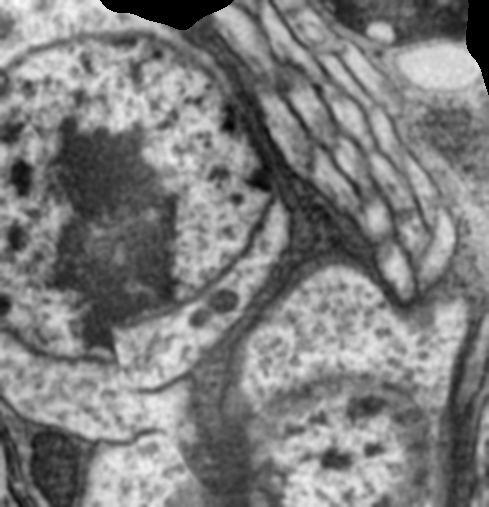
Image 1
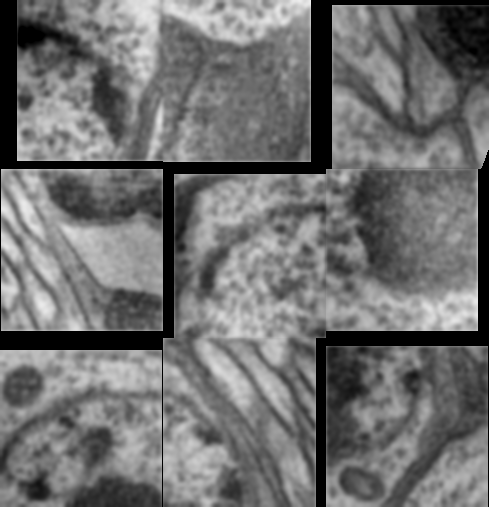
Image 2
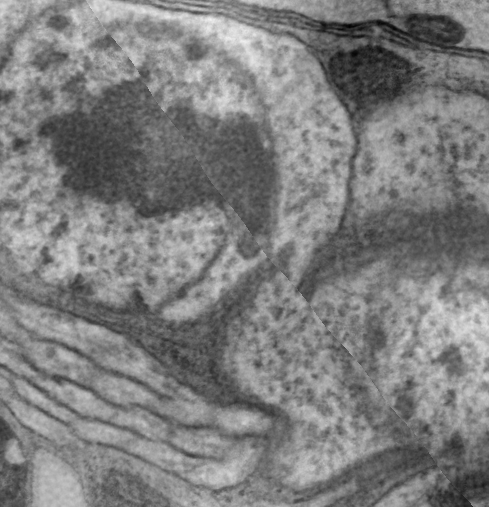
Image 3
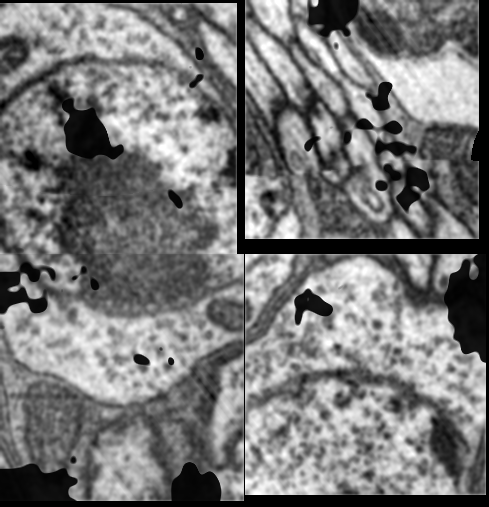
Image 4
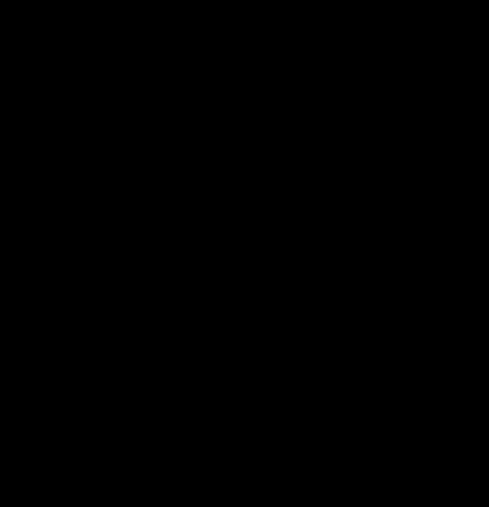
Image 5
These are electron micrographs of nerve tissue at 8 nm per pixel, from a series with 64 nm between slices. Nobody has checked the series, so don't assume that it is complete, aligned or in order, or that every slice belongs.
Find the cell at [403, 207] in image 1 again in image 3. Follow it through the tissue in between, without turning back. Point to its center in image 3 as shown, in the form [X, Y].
[143, 422]

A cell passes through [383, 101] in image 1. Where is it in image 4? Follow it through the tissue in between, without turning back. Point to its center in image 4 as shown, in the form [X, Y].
[353, 66]

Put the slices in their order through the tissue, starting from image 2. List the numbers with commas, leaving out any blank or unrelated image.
2, 4, 3, 1

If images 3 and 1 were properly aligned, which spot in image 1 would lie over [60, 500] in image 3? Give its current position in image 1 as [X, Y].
[436, 67]

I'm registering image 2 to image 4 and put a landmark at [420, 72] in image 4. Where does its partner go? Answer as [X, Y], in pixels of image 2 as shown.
[109, 240]

